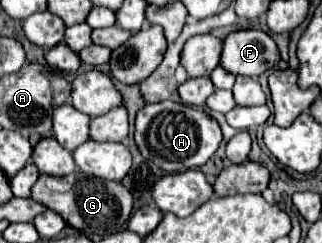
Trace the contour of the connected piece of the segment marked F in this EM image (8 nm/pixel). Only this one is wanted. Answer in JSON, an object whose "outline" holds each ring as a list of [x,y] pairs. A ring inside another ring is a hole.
{"outline":[[[237,30],[223,42],[221,66],[231,74],[261,76],[279,62],[279,48],[273,38],[261,30]]]}

